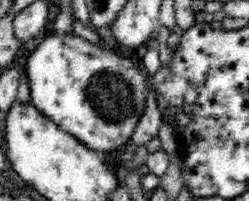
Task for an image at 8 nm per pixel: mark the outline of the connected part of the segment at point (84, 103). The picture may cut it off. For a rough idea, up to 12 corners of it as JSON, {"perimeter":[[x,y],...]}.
{"perimeter":[[49,33],[24,65],[30,101],[104,155],[151,95],[141,64]]}

